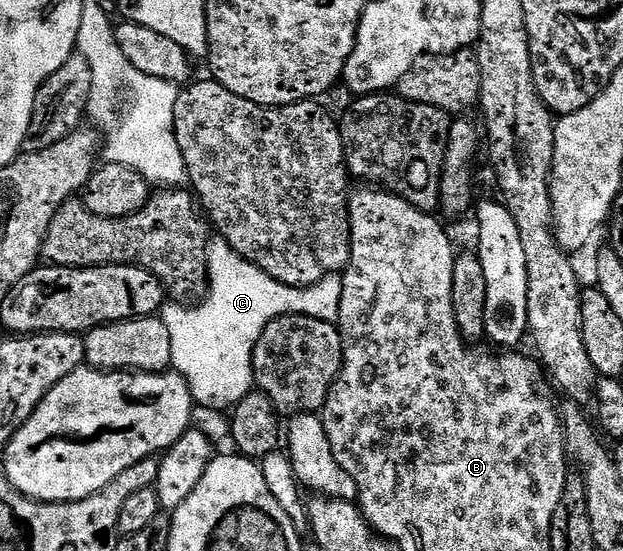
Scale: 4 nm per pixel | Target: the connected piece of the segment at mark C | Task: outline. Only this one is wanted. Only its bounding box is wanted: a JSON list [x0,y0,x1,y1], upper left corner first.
[163,241,314,412]

